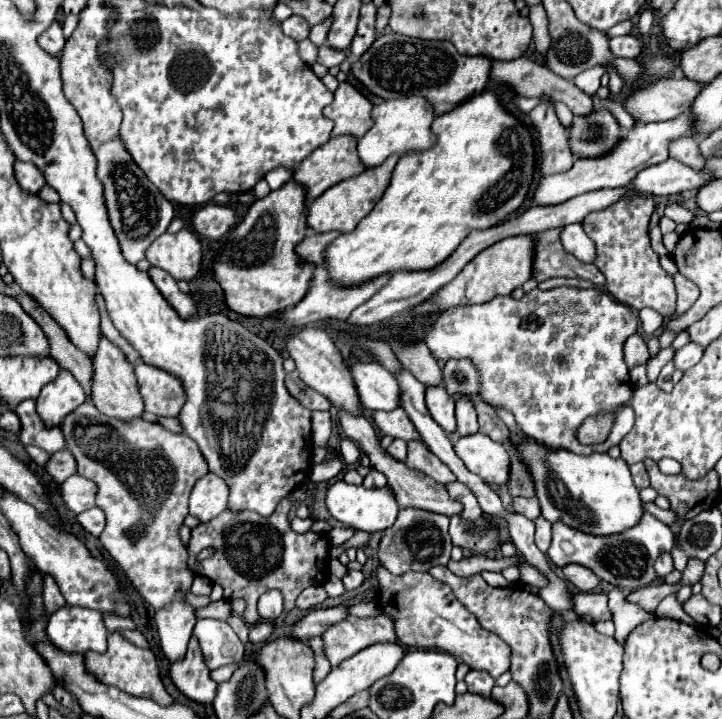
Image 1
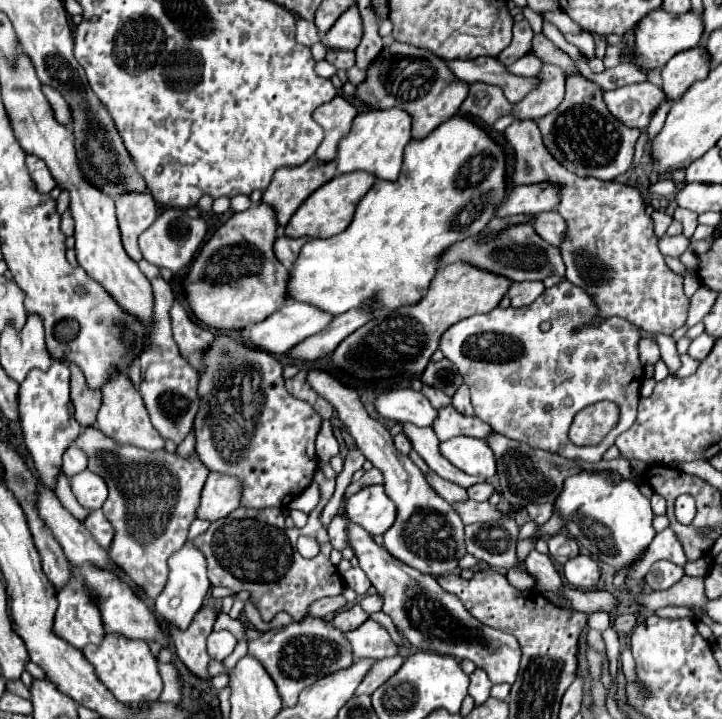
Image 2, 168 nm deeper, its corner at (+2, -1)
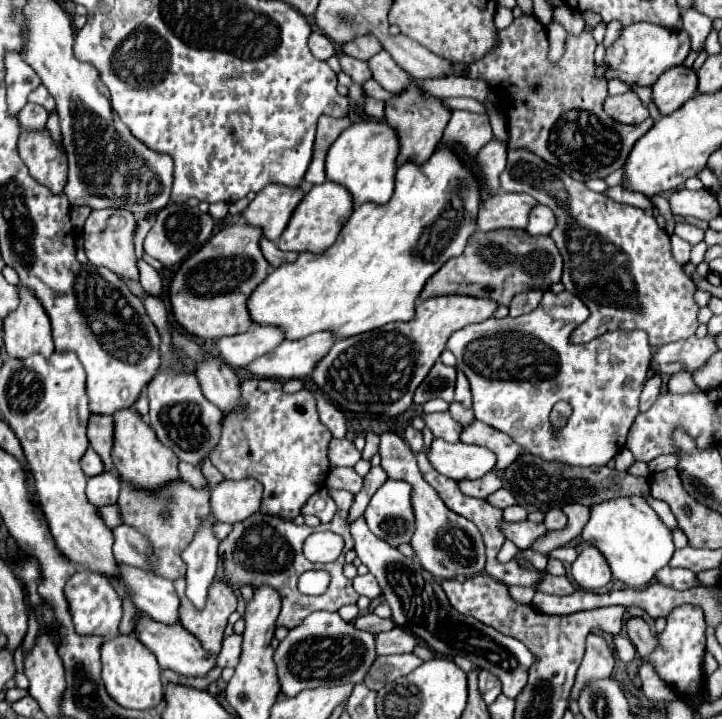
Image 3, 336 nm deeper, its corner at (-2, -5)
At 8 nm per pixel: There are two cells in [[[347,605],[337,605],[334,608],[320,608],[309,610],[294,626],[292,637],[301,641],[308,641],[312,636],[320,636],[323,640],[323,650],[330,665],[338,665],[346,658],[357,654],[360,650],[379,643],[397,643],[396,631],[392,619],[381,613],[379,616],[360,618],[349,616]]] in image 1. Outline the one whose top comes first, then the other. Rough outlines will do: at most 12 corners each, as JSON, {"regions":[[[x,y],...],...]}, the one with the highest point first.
{"regions":[[[347,605],[309,610],[292,637],[308,641],[349,616]],[[347,616],[322,640],[333,666],[368,646],[398,642],[392,619]]]}

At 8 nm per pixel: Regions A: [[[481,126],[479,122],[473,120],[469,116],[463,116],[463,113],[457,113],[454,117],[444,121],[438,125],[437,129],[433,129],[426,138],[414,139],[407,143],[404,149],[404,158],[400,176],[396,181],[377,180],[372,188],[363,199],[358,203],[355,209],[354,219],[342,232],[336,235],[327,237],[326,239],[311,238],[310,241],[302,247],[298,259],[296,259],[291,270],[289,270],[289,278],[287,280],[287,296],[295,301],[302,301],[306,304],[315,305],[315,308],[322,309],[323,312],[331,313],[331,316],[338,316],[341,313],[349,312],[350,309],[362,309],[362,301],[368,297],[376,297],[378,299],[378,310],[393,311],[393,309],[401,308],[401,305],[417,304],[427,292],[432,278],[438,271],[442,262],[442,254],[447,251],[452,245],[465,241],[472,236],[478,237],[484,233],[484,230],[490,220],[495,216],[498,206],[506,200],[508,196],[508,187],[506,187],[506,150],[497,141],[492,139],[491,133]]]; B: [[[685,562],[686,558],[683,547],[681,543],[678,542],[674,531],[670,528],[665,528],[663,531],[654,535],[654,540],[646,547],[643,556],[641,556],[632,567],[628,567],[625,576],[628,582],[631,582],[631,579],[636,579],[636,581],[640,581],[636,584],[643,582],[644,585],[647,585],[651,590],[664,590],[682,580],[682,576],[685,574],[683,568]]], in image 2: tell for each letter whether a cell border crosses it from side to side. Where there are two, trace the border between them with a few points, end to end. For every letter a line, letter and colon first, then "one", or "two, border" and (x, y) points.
A: one
B: two, border (682, 566), (667, 559), (659, 559), (647, 570), (643, 582)

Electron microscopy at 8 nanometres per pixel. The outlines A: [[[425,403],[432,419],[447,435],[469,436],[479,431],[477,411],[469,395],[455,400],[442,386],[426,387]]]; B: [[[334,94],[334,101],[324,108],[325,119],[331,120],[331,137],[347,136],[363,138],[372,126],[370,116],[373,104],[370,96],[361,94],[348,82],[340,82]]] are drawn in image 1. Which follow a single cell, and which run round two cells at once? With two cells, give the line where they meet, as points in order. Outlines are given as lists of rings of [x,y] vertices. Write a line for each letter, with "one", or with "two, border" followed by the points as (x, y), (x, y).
A: two, border (455, 400), (454, 416), (455, 432)
B: one

